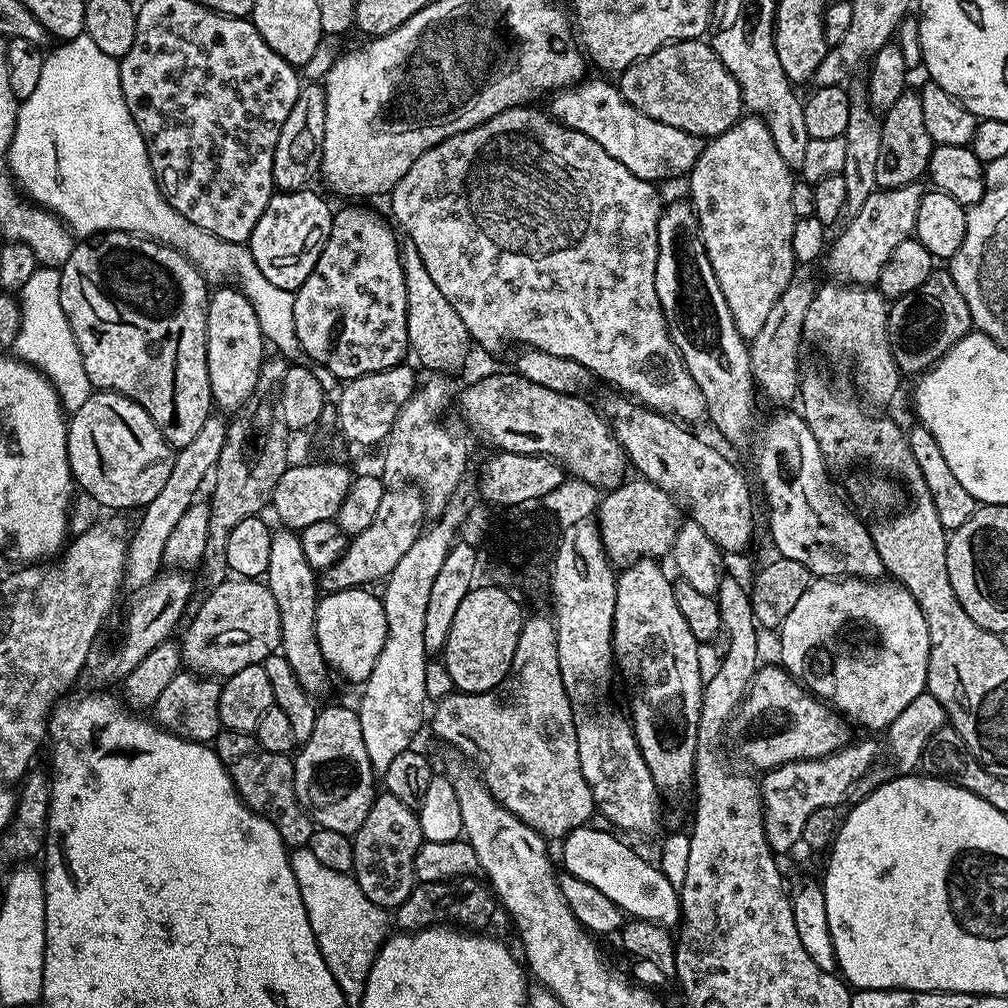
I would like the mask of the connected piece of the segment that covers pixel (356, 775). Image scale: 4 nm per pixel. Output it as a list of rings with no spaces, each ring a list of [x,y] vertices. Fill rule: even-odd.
[[[332,704],[329,708],[321,707],[316,714],[314,734],[310,734],[310,738],[299,745],[298,753],[299,752],[300,757],[295,757],[294,763],[296,766],[296,793],[300,799],[300,805],[302,805],[304,811],[308,813],[308,817],[311,818],[313,825],[325,828],[326,830],[338,830],[338,834],[352,836],[360,829],[362,822],[366,822],[366,814],[370,814],[372,801],[375,800],[378,795],[378,776],[377,773],[372,770],[370,754],[366,754],[366,742],[362,742],[362,722],[360,721],[359,711],[357,711],[355,707],[347,708],[344,704]]]

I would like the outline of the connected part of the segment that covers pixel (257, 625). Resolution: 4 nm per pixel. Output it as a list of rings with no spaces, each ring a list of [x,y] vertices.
[[[228,578],[200,601],[200,609],[191,613],[192,621],[190,616],[182,639],[182,664],[185,669],[201,676],[227,678],[238,674],[238,670],[246,670],[246,666],[251,664],[263,664],[264,659],[279,649],[282,622],[278,602],[274,602],[274,594],[270,594],[267,583],[256,578]]]

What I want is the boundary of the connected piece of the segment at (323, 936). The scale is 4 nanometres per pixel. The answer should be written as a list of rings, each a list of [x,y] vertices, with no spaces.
[[[307,846],[291,849],[290,859],[318,950],[348,1005],[359,1005],[366,990],[370,966],[374,966],[374,958],[390,935],[389,913],[362,894],[362,886],[358,886],[355,876],[322,866]]]

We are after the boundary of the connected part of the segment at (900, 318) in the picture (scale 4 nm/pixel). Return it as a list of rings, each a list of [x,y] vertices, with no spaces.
[[[933,270],[918,290],[910,290],[910,294],[891,301],[888,309],[890,354],[894,354],[894,362],[904,374],[927,372],[970,331],[973,331],[970,306],[966,306],[966,298],[962,298],[962,290],[958,290],[958,282],[954,282],[948,270]]]

